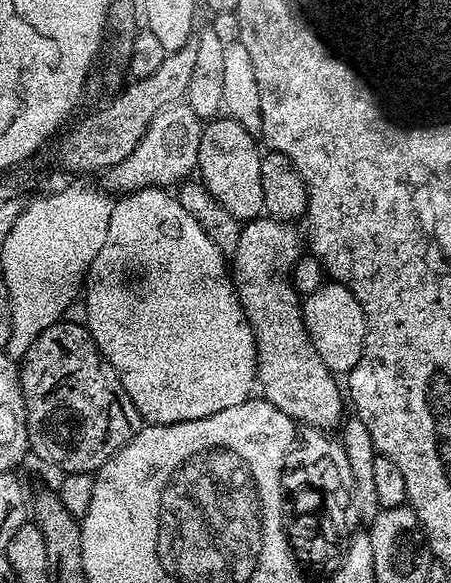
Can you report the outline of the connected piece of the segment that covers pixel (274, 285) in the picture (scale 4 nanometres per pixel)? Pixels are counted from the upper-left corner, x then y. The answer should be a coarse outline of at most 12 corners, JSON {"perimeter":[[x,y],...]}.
{"perimeter":[[246,221],[233,283],[262,399],[296,425],[343,416],[303,325],[294,223]]}

